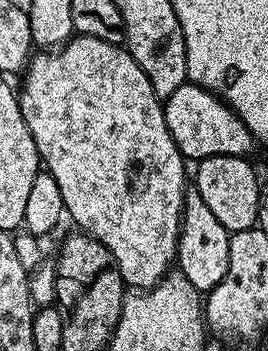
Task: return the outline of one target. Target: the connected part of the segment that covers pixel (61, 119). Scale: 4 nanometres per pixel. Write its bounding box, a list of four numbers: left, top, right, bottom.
[18,35,188,291]

